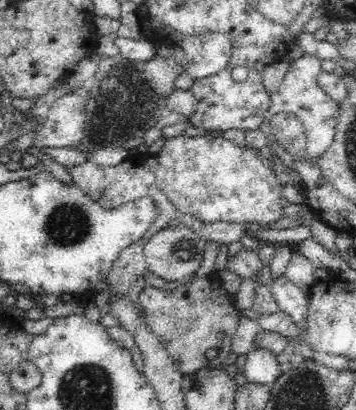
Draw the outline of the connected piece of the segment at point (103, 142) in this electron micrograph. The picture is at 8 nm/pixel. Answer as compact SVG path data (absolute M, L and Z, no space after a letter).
M121 55L99 57L98 70L88 85L84 137L79 144L88 159L103 147L117 149L131 138L143 138L143 133L157 126L166 107L166 97L175 90L175 78L187 72L187 66L183 67L172 57L153 56L143 62Z

